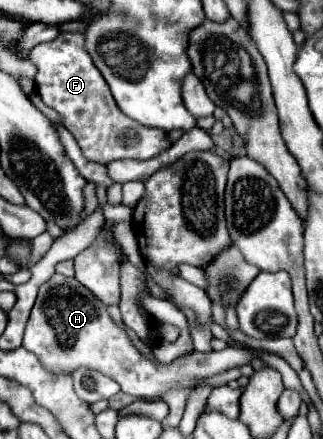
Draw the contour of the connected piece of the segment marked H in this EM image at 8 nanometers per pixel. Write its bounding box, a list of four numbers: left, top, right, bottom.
[22,273,268,399]

